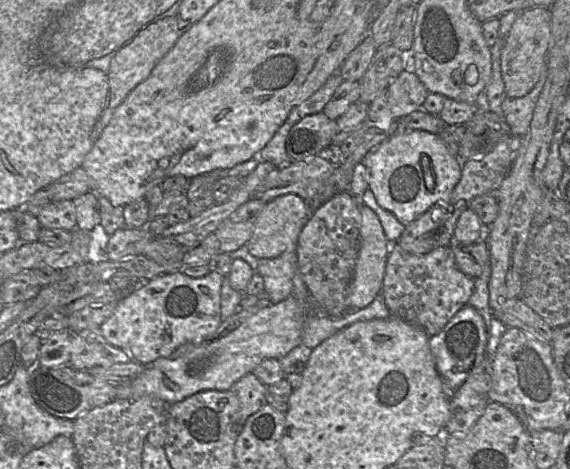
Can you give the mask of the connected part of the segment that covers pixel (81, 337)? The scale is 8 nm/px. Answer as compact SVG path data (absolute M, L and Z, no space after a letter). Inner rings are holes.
M100 327L72 333L69 365L75 370L88 370L95 366L110 367L130 361L126 352L105 340Z

